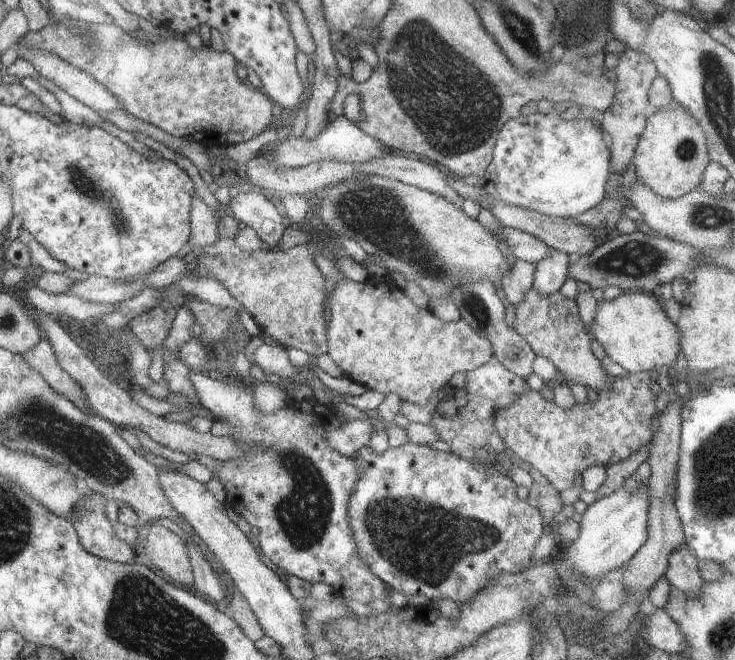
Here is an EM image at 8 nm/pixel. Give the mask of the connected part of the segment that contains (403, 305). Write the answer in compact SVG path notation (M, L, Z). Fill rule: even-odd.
M369 275L363 283L357 283L350 279L340 281L339 283L331 283L328 297L329 320L327 326L327 353L330 354L330 358L333 358L346 378L358 382L358 384L362 384L362 386L366 386L369 392L380 394L381 396L392 393L399 396L402 401L406 400L412 404L424 406L438 390L448 387L448 381L454 374L458 374L458 372L470 372L486 364L493 357L492 345L488 339L485 339L483 334L478 334L475 330L472 330L472 327L462 318L458 321L447 323L434 315L434 313L430 311L430 308L423 309L418 307L412 299L406 295L404 290L395 286L392 276L372 277L372 275Z

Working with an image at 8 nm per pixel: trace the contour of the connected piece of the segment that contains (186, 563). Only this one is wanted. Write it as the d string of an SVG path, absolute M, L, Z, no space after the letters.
M150 523L148 527L148 535L144 540L144 545L139 549L147 556L147 560L157 566L164 574L170 576L174 582L182 584L182 586L193 585L194 575L191 562L187 553L187 546L182 539L175 533L162 525Z

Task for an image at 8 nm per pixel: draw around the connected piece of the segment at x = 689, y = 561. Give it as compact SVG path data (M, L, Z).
M686 544L669 554L664 575L672 588L680 589L687 597L697 597L700 587L705 583L697 569L698 561Z

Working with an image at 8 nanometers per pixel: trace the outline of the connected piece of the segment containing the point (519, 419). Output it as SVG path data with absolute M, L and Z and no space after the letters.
M639 372L639 373L628 373L628 376L623 377L615 377L614 375L608 374L607 378L609 379L609 387L605 389L600 389L599 392L596 391L597 398L595 401L584 401L583 403L579 403L576 399L576 402L571 406L571 409L564 410L553 401L547 401L538 391L530 389L527 386L526 390L519 394L516 397L515 403L511 404L509 407L499 408L494 414L494 425L497 433L500 435L500 438L503 440L503 444L507 444L513 451L516 456L520 457L520 460L523 460L525 463L528 462L535 472L542 474L548 481L552 483L552 486L561 493L566 489L569 489L574 485L574 478L576 478L576 474L580 474L584 472L587 468L591 466L604 466L608 468L610 465L615 465L617 462L622 462L622 460L627 459L628 456L632 456L634 452L640 452L644 446L648 445L651 439L653 438L651 430L652 430L652 418L654 418L654 414L656 414L656 405L654 402L657 399L657 394L654 394L650 389L650 375L651 372Z

